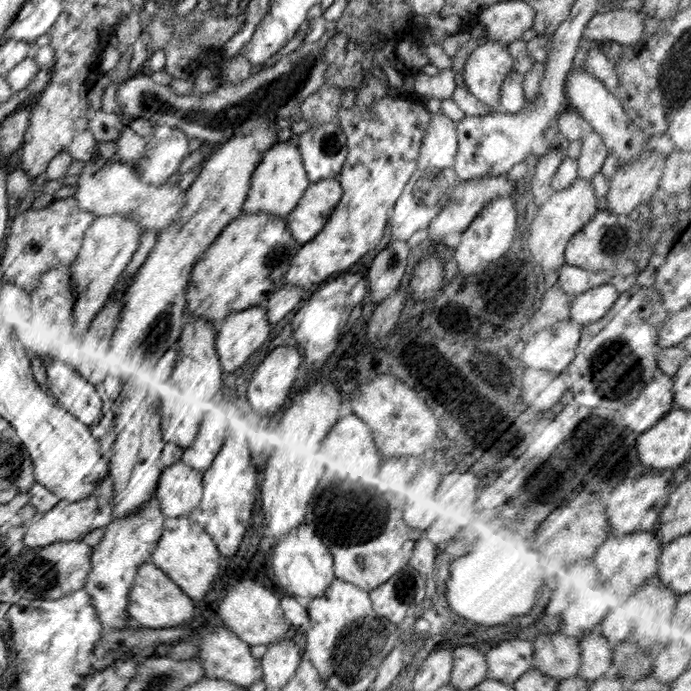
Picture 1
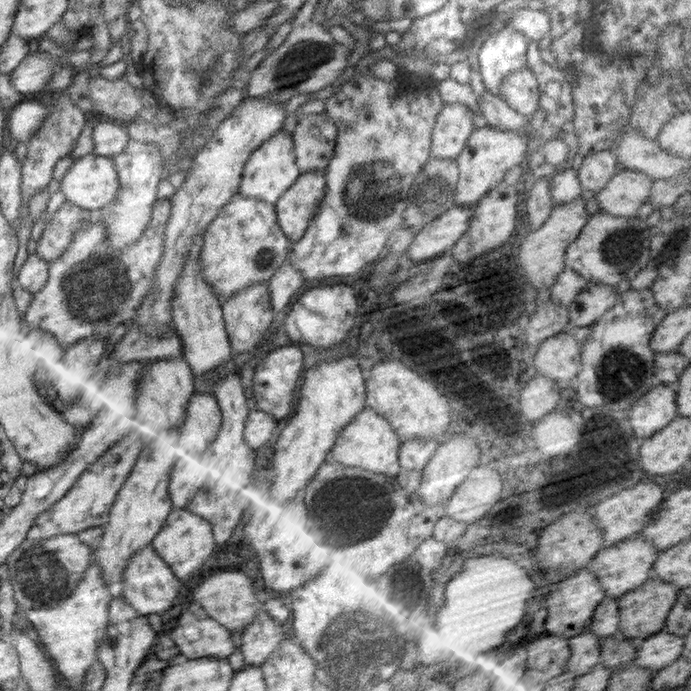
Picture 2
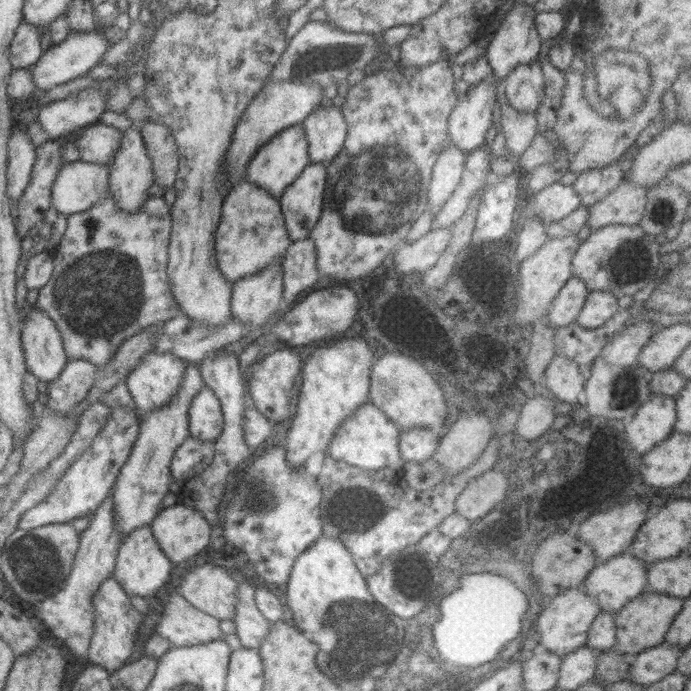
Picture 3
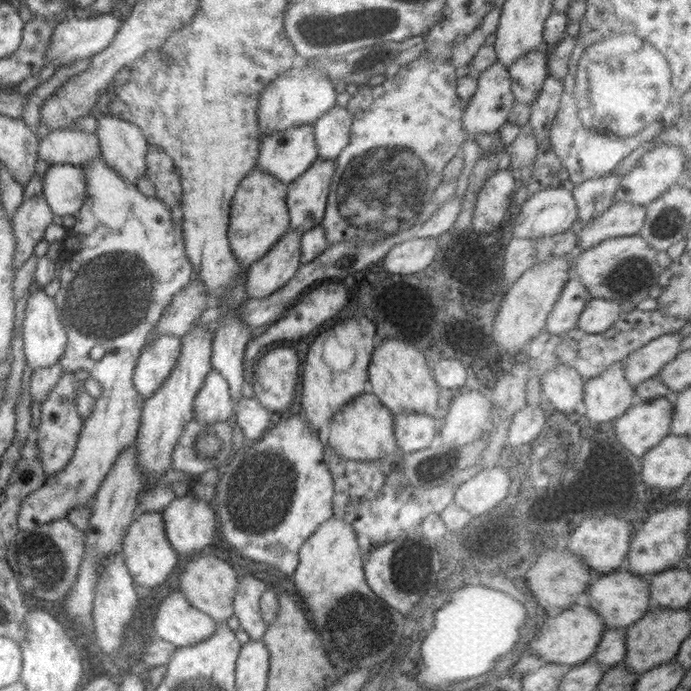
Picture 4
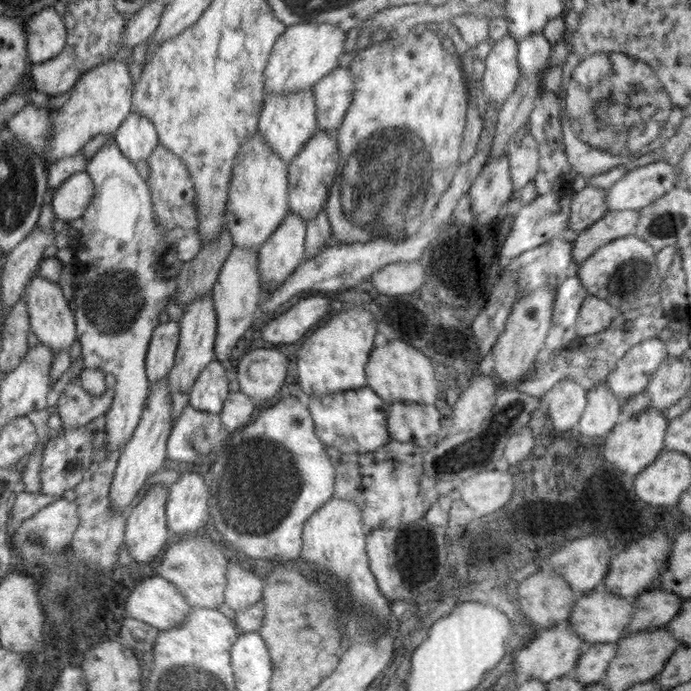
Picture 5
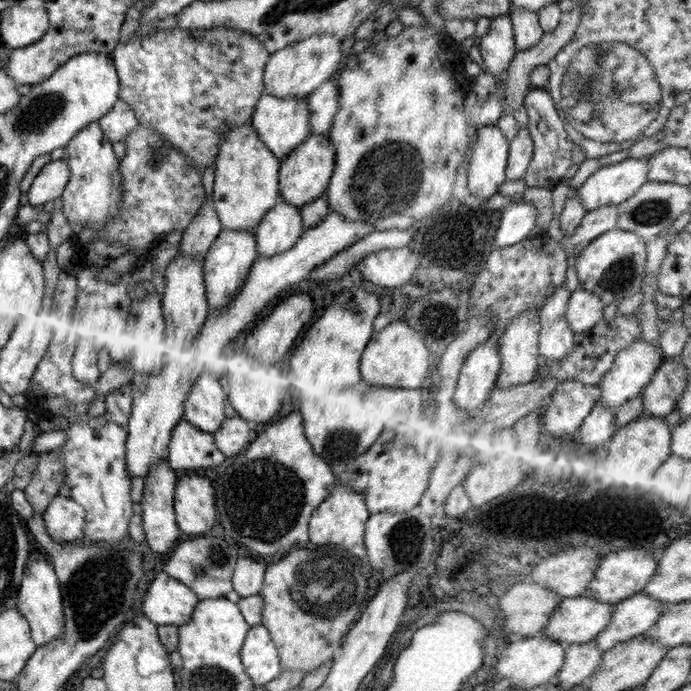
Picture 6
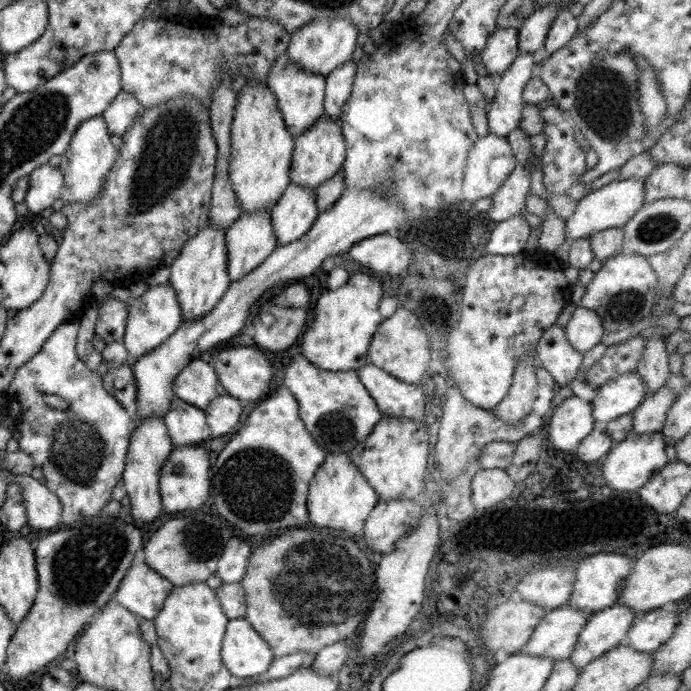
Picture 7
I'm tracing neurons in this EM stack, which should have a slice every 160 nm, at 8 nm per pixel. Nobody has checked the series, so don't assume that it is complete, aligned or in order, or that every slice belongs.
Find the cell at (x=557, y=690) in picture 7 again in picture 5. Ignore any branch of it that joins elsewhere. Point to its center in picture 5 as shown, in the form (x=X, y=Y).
(x=593, y=665)

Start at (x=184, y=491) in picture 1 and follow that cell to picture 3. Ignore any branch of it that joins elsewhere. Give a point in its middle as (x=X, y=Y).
(x=192, y=457)

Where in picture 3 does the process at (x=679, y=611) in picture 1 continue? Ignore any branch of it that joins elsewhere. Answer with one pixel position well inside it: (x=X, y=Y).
(x=686, y=628)

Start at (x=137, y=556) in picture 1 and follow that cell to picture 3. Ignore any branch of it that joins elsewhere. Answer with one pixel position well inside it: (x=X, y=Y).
(x=144, y=480)

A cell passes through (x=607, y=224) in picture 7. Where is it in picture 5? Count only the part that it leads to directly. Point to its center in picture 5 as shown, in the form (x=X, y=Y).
(x=640, y=187)

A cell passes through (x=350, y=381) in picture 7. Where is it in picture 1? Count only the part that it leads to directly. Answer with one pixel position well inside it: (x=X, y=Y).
(x=347, y=453)

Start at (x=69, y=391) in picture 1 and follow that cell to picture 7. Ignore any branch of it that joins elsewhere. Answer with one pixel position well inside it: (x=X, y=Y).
(x=20, y=275)

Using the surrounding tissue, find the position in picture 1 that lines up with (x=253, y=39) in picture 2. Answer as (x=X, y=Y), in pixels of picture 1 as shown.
(x=263, y=39)

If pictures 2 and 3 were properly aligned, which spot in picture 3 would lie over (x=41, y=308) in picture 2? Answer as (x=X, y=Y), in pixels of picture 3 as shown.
(x=45, y=310)

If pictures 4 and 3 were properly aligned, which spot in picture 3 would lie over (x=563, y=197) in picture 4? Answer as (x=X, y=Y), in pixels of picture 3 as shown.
(x=562, y=194)

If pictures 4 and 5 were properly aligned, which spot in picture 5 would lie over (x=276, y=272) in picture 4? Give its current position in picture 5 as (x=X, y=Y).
(x=273, y=275)

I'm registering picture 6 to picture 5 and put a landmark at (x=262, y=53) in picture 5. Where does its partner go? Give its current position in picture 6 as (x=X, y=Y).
(x=252, y=76)

